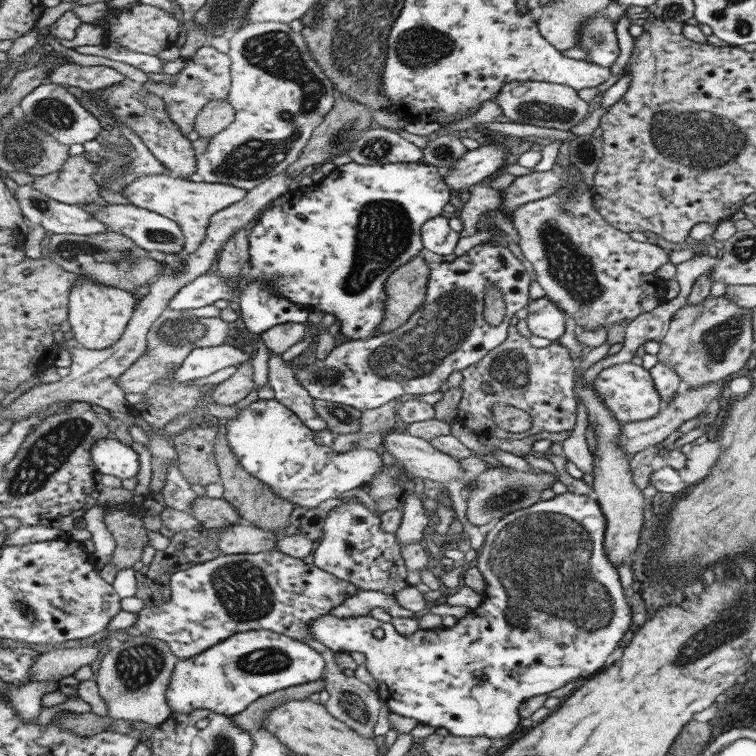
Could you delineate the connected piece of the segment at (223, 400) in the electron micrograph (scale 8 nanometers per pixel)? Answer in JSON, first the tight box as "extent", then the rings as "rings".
{"extent":[211,363,256,405],"rings":[[[242,363],[236,373],[220,383],[214,392],[211,392],[215,402],[222,405],[242,402],[256,388],[254,377],[255,370],[252,363]]]}

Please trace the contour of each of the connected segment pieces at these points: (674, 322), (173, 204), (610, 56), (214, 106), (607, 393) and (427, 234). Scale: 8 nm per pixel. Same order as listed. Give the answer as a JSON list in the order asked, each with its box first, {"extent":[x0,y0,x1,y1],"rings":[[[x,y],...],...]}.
[{"extent":[658,296,752,389],"rings":[[[708,296],[698,305],[686,304],[673,315],[668,332],[660,339],[658,362],[673,368],[685,389],[733,376],[752,355],[751,312],[752,309],[742,308],[724,296]]]},{"extent":[123,173,250,255],"rings":[[[165,173],[150,174],[150,176],[142,176],[142,178],[132,181],[123,196],[129,199],[132,205],[162,214],[180,224],[188,239],[187,252],[191,255],[200,250],[207,241],[212,217],[218,212],[244,201],[248,198],[248,194],[250,191],[238,186],[220,182],[204,182],[200,179],[184,179]]]},{"extent":[577,11,620,67],"rings":[[[602,11],[583,22],[577,46],[587,52],[586,62],[611,67],[620,56],[618,41],[612,20]]]},{"extent":[195,98,237,139],"rings":[[[228,98],[211,102],[196,121],[195,130],[202,138],[213,139],[224,132],[237,119],[236,107]]]},{"extent":[593,363,664,425],"rings":[[[633,363],[603,365],[596,372],[593,386],[613,417],[622,425],[648,420],[656,416],[664,407],[663,400],[654,386],[649,371],[642,365]]]},{"extent":[423,216,463,256],"rings":[[[444,216],[433,218],[424,226],[423,238],[426,249],[446,256],[454,254],[463,234],[451,226],[451,220]]]}]

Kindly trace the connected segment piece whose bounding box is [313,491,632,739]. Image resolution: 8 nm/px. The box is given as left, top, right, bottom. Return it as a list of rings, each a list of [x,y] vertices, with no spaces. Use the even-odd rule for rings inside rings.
[[[570,491],[562,494],[557,494],[556,497],[553,499],[543,500],[530,508],[525,508],[524,510],[518,510],[518,512],[513,512],[508,516],[504,517],[500,520],[499,523],[492,529],[492,531],[487,535],[486,541],[484,542],[484,546],[482,549],[481,554],[479,554],[479,570],[483,573],[485,580],[487,580],[488,588],[486,593],[484,594],[484,602],[480,605],[477,609],[470,610],[465,617],[462,617],[459,620],[459,623],[452,628],[442,627],[439,629],[420,629],[416,634],[413,635],[405,635],[402,634],[396,627],[393,622],[384,622],[378,618],[374,618],[371,614],[366,615],[366,617],[354,617],[354,618],[340,618],[329,614],[328,616],[323,616],[319,618],[317,622],[313,622],[313,635],[318,642],[323,643],[326,647],[330,648],[335,653],[352,653],[352,652],[359,652],[363,653],[367,656],[367,669],[369,672],[375,677],[376,681],[379,685],[379,695],[383,699],[385,704],[388,704],[388,707],[393,712],[400,714],[401,716],[406,716],[408,718],[416,718],[421,723],[430,724],[435,726],[436,728],[446,728],[451,733],[455,735],[460,735],[461,737],[467,736],[485,736],[488,738],[505,738],[508,739],[508,736],[512,736],[518,728],[520,728],[520,722],[522,722],[523,716],[520,714],[520,707],[522,704],[526,702],[526,700],[530,700],[530,698],[534,698],[535,696],[540,696],[543,694],[550,694],[550,692],[556,692],[558,688],[562,688],[564,684],[568,684],[568,682],[572,682],[578,679],[587,679],[591,676],[596,675],[596,672],[604,666],[604,662],[606,662],[606,658],[616,650],[616,646],[620,644],[620,640],[622,640],[622,636],[626,634],[628,628],[630,628],[631,623],[631,614],[632,614],[632,604],[630,604],[629,596],[625,594],[625,590],[622,586],[619,572],[616,570],[615,566],[608,562],[608,558],[606,558],[606,554],[604,554],[603,550],[600,550],[600,534],[604,534],[607,532],[607,524],[606,524],[607,517],[603,514],[602,507],[599,505],[598,502],[595,501],[593,496],[586,496],[586,495],[578,495],[572,493]],[[378,628],[383,628],[385,631],[385,637],[380,640],[380,638],[376,638],[376,630]]]

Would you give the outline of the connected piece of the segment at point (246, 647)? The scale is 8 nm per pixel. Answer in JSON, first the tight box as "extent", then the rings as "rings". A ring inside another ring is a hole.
{"extent":[168,630,325,718],"rings":[[[250,630],[235,634],[234,637],[228,638],[228,641],[208,649],[198,657],[181,660],[172,677],[168,700],[170,700],[170,708],[173,712],[194,714],[196,710],[214,710],[218,714],[226,714],[226,716],[234,718],[255,705],[262,697],[278,693],[279,690],[288,689],[291,686],[308,685],[320,681],[324,678],[325,673],[324,656],[310,644],[273,630]]]}

